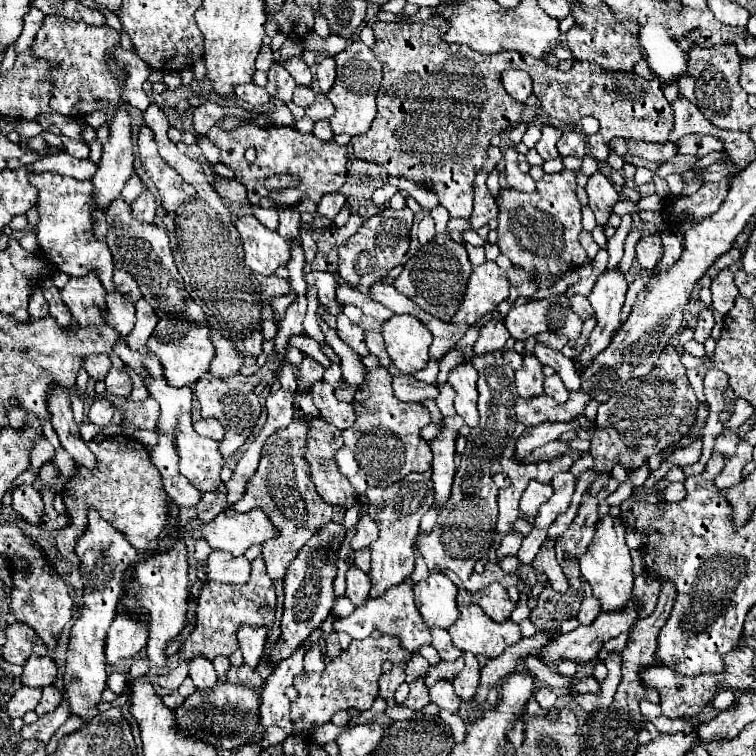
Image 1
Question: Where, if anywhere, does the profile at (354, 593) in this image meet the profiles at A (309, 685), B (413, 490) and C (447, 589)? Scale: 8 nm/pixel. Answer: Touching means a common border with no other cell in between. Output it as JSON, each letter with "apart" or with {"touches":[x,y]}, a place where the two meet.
{"A":"apart","B":{"touches":[370,584]},"C":"apart"}

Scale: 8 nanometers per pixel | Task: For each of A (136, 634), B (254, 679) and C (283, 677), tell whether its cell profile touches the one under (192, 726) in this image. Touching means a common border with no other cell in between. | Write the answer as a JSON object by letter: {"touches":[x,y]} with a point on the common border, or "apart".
{"A":"apart","B":{"touches":[244,683]},"C":{"touches":[259,705]}}

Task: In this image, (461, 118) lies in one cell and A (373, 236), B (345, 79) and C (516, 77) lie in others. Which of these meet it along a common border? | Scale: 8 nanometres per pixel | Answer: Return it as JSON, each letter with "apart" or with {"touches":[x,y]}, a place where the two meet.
{"A":"apart","B":{"touches":[376,104]},"C":{"touches":[510,94]}}

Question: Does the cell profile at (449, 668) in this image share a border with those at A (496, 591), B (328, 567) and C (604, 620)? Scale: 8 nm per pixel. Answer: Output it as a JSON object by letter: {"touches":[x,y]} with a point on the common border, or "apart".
{"A":"apart","B":"apart","C":"apart"}

